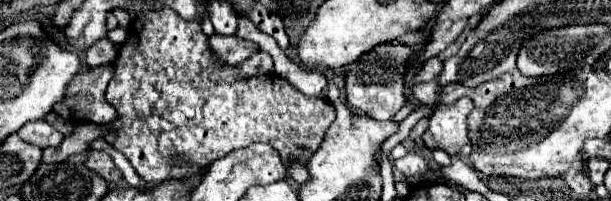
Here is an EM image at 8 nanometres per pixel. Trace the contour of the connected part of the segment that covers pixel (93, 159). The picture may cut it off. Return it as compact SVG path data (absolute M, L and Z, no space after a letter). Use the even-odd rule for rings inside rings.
M89 150L87 154L87 160L85 160L85 166L87 168L93 168L99 176L103 176L107 182L111 184L117 184L121 182L121 172L119 168L113 164L111 156L107 152L101 152L101 150Z

